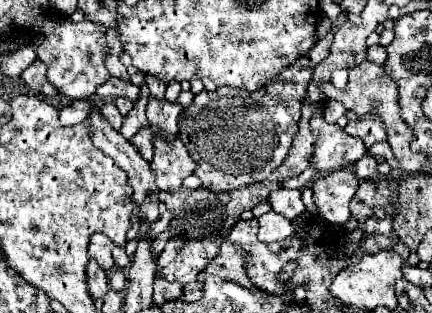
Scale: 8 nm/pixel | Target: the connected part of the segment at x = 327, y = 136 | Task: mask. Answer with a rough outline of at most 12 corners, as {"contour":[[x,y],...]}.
{"contour":[[314,102],[316,172],[346,168],[366,154],[360,138],[328,124]]}

